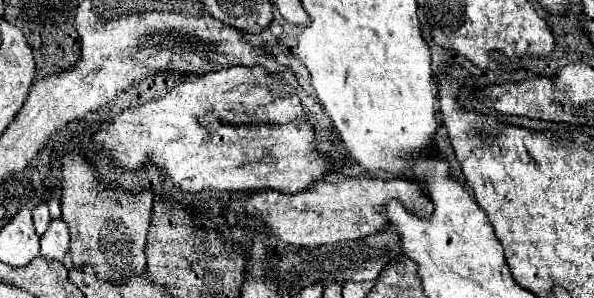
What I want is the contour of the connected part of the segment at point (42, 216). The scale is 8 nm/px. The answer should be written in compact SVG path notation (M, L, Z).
M40 203L34 211L34 227L38 231L38 235L42 235L50 223L50 213L48 213L48 205L46 203Z

